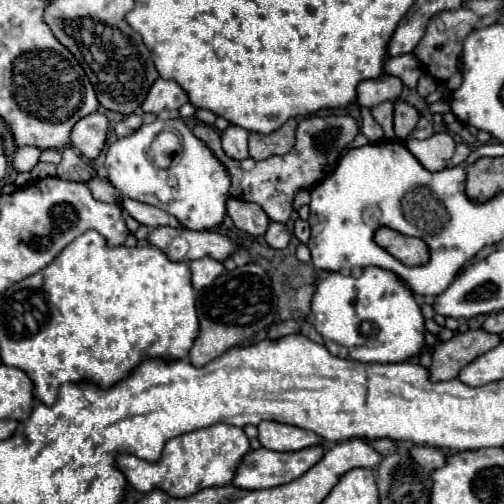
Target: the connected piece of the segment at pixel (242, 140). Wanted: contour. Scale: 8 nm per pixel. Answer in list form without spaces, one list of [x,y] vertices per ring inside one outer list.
[[[228,126],[222,132],[222,148],[234,160],[248,158],[248,132],[240,126]]]

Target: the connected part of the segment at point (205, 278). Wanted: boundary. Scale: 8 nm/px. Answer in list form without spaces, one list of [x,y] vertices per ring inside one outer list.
[[[204,256],[204,258],[198,258],[198,260],[190,260],[188,262],[190,270],[192,270],[192,286],[196,290],[212,284],[212,280],[216,280],[216,276],[220,276],[220,272],[224,270],[222,262],[218,260],[212,260],[210,256]]]

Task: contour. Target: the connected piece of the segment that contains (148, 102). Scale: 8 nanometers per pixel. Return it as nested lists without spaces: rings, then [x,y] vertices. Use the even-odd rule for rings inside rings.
[[[158,78],[156,84],[152,84],[152,88],[150,88],[150,92],[142,104],[142,110],[160,114],[162,110],[178,110],[186,102],[188,102],[186,92],[174,80]]]

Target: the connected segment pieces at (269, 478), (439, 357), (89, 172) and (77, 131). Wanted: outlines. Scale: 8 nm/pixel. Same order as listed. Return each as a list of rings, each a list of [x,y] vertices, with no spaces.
[[[320,446],[304,448],[300,452],[272,452],[266,448],[258,448],[242,458],[232,484],[236,484],[236,488],[248,490],[288,484],[310,470],[320,458]]]
[[[468,330],[464,334],[456,334],[448,342],[440,342],[434,348],[432,354],[432,366],[430,366],[430,380],[452,380],[458,376],[458,372],[470,364],[480,354],[492,350],[498,346],[500,336],[488,334],[484,330]]]
[[[72,148],[62,150],[62,162],[58,164],[58,178],[72,180],[72,182],[88,182],[96,174],[94,168],[90,168],[80,154]]]
[[[94,112],[82,120],[76,122],[72,134],[70,134],[70,144],[88,160],[98,158],[98,154],[104,148],[108,134],[108,118],[100,112]]]

